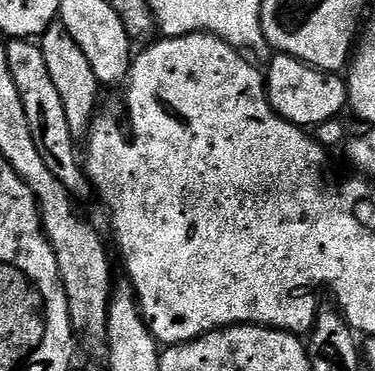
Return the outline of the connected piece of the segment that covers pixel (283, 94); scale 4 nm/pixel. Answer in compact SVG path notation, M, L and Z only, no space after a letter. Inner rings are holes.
M274 54L269 57L270 69L265 69L266 96L270 104L288 122L307 130L341 117L348 104L348 84L338 72L322 72L295 56Z

